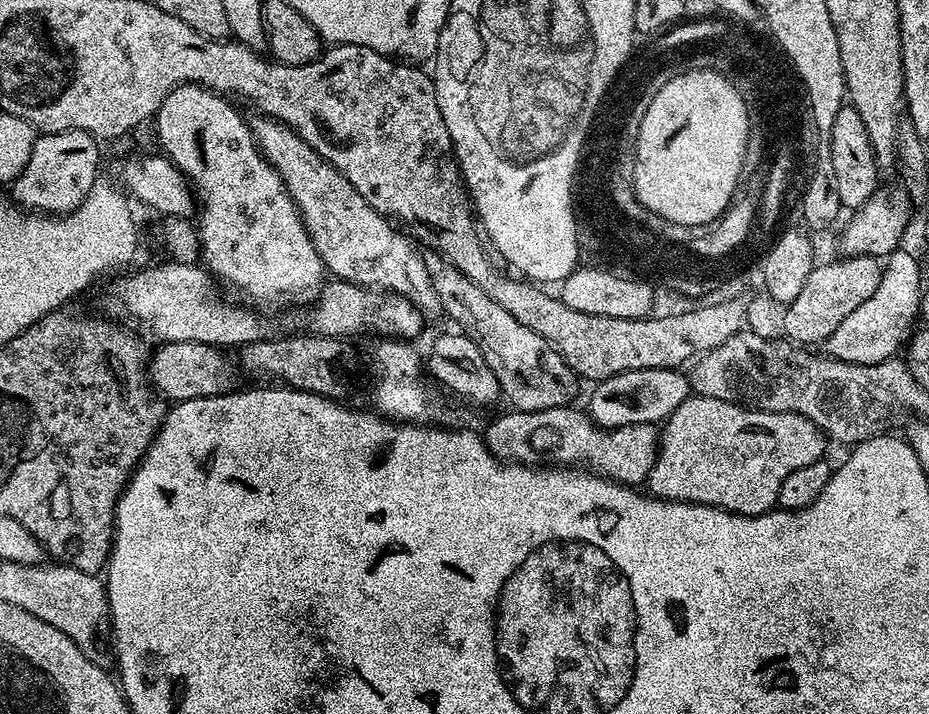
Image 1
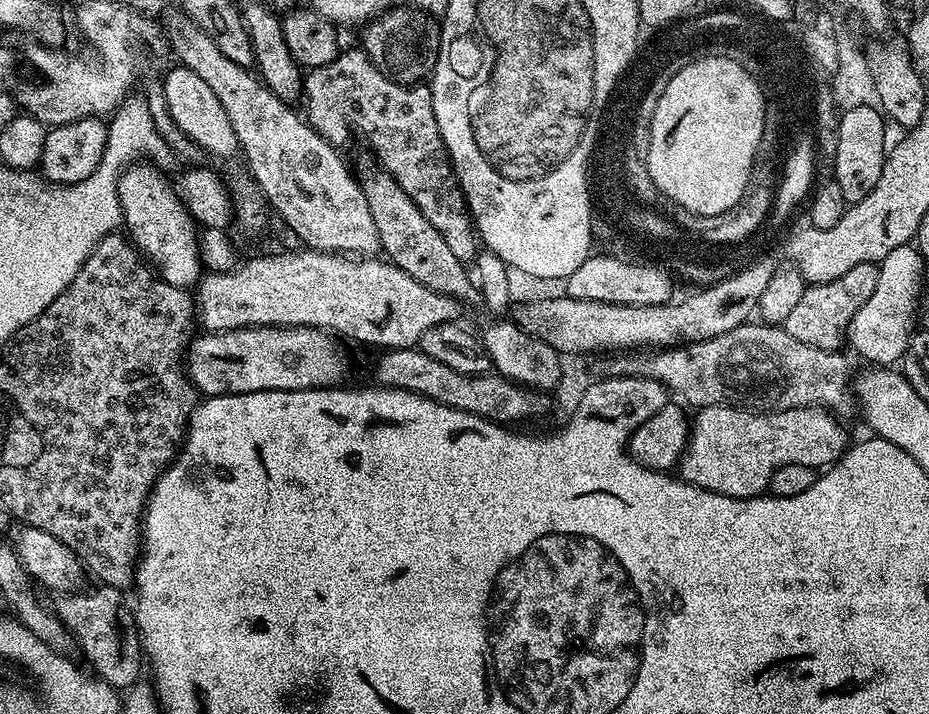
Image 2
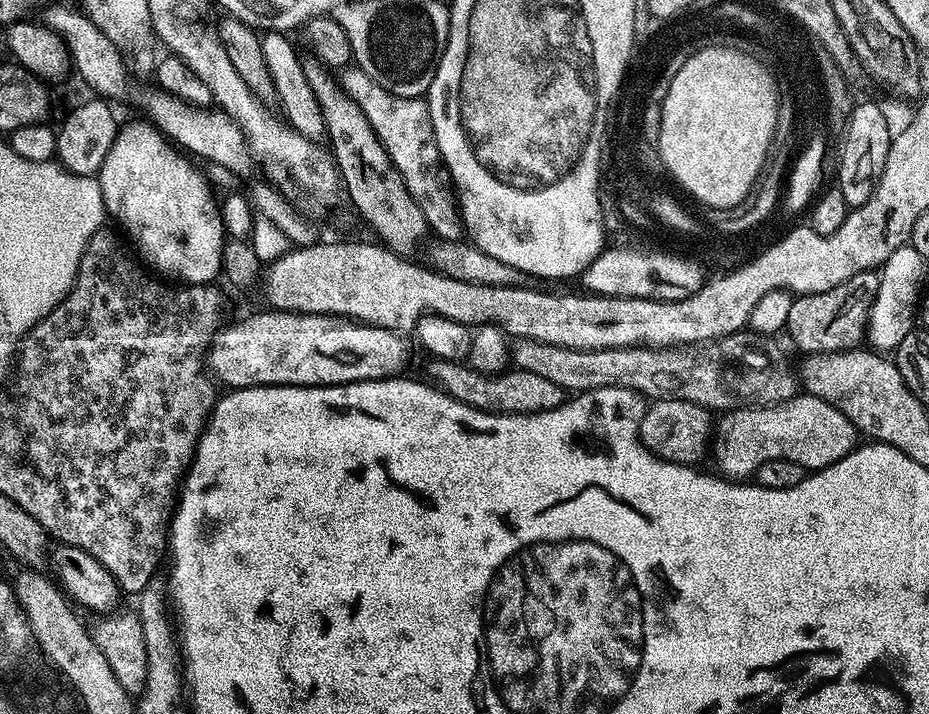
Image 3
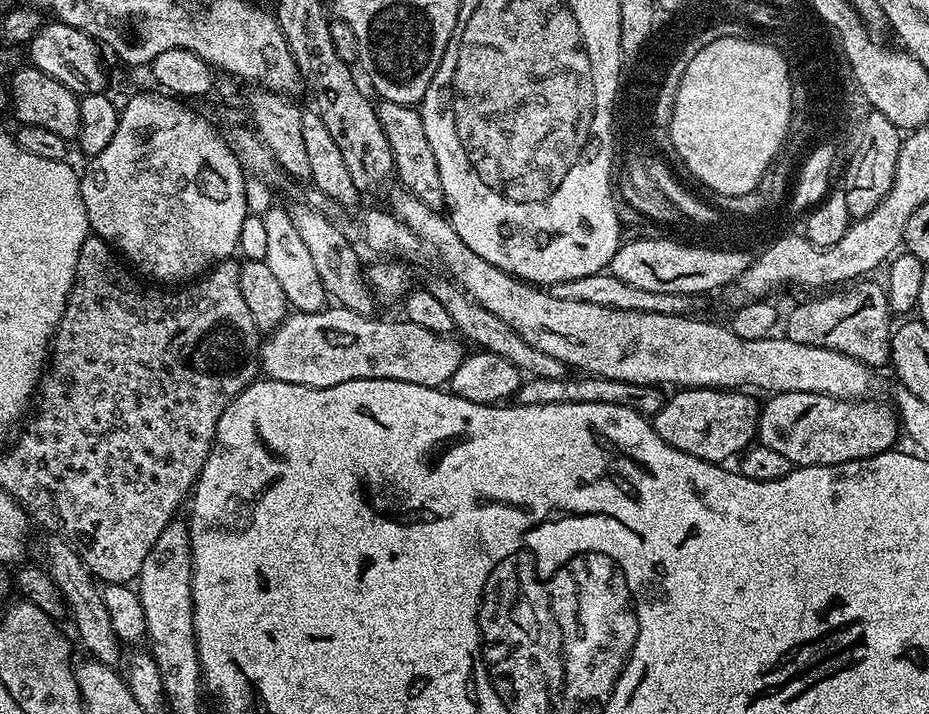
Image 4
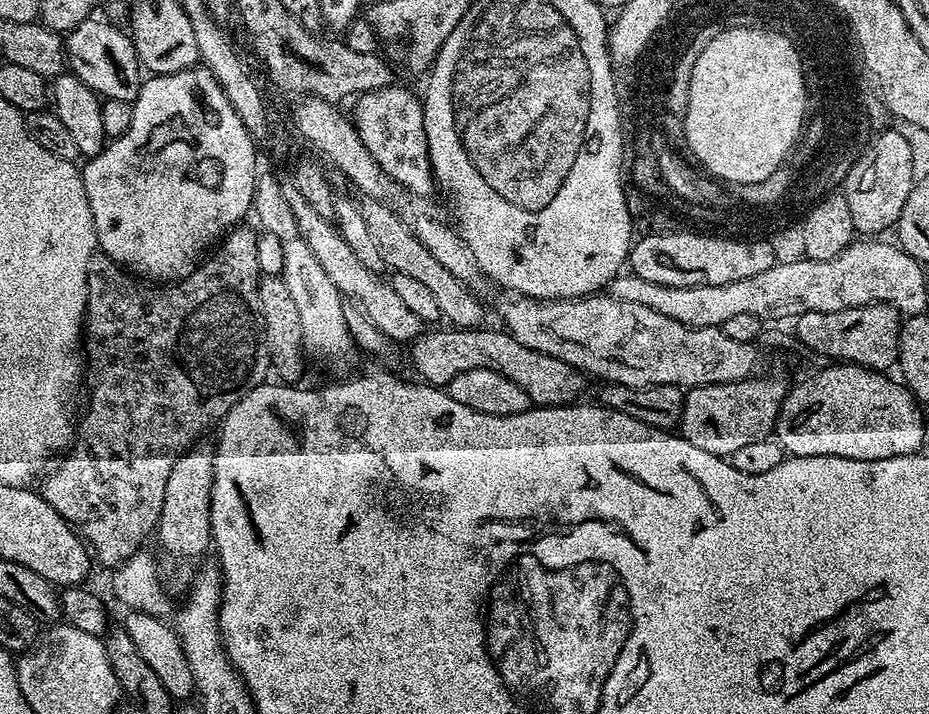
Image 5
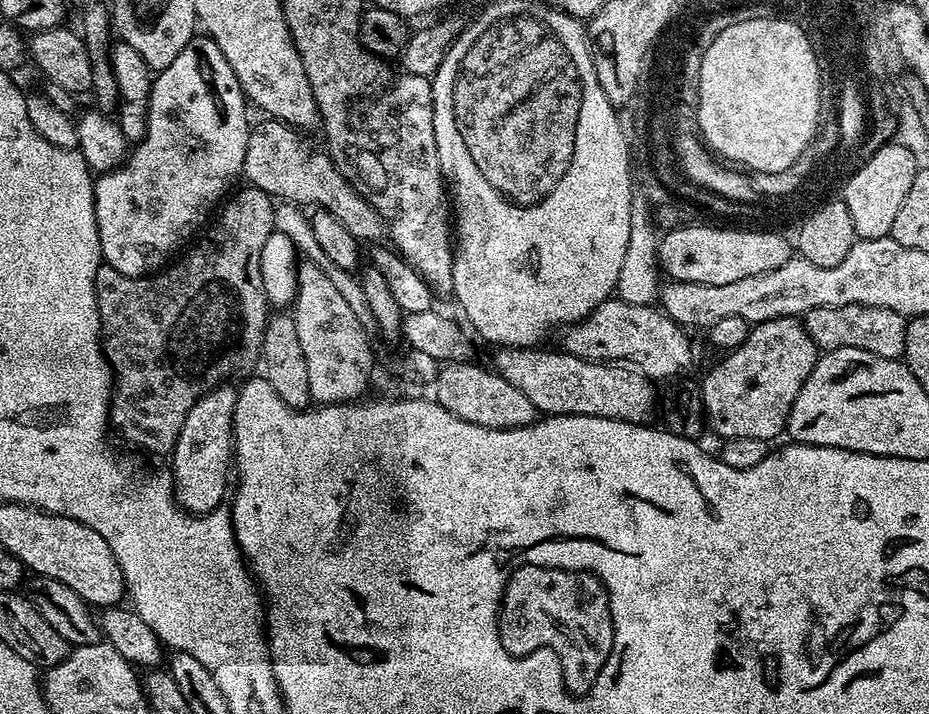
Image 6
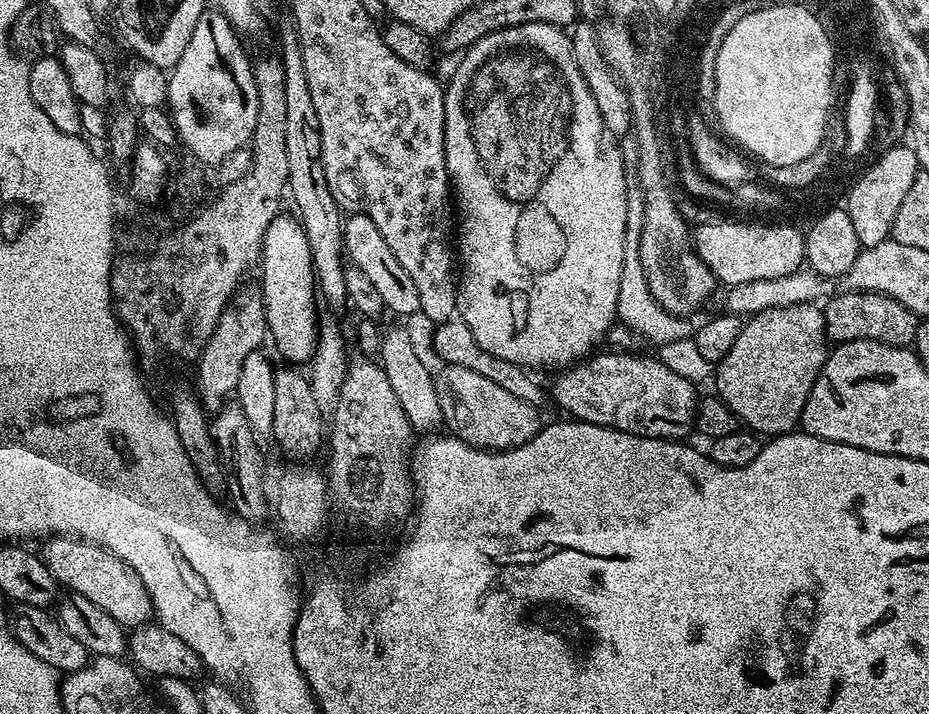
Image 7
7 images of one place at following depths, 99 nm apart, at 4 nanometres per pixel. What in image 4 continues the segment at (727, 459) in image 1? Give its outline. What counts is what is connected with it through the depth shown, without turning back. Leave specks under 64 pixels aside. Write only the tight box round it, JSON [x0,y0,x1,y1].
[759,392,898,468]

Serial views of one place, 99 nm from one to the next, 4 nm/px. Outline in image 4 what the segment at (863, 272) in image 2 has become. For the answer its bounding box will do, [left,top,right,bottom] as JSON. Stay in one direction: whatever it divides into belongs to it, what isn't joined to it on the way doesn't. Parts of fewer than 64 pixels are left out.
[782,278,894,370]

